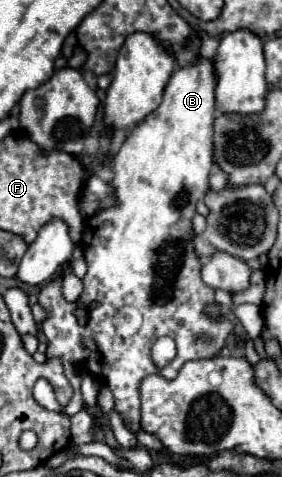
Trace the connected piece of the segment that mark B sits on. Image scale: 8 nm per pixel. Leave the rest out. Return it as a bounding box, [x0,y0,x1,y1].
[39,55,233,431]

